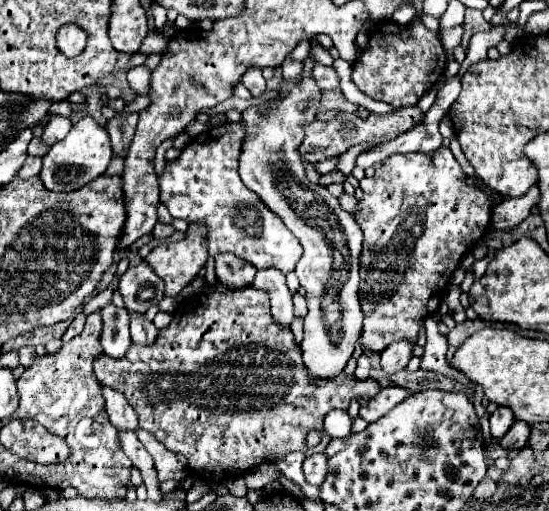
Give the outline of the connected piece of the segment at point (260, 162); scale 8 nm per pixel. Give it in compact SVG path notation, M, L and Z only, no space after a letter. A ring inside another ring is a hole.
M309 55L303 63L305 63L303 81L297 87L289 87L287 95L283 95L281 101L275 101L275 105L271 105L271 107L259 105L259 107L249 107L243 111L243 121L247 125L247 141L243 145L241 159L239 159L239 163L241 163L239 173L241 173L243 183L253 193L257 193L261 197L261 201L277 217L281 217L281 221L289 227L289 231L303 245L303 255L295 267L299 283L307 291L305 297L307 297L307 307L309 307L309 313L305 317L305 337L301 343L303 365L307 367L307 375L311 379L333 379L345 369L347 361L351 359L351 355L355 351L355 343L357 343L357 339L361 335L361 327L363 327L363 313L361 313L359 291L357 291L363 233L357 227L353 215L343 211L339 207L339 201L327 189L319 187L317 183L311 183L305 177L303 161L301 161L297 147L303 141L303 127L315 119L315 113L319 109L321 91L319 91L317 83L311 79L311 67L315 65L315 59ZM263 109L267 109L267 115L261 113Z

